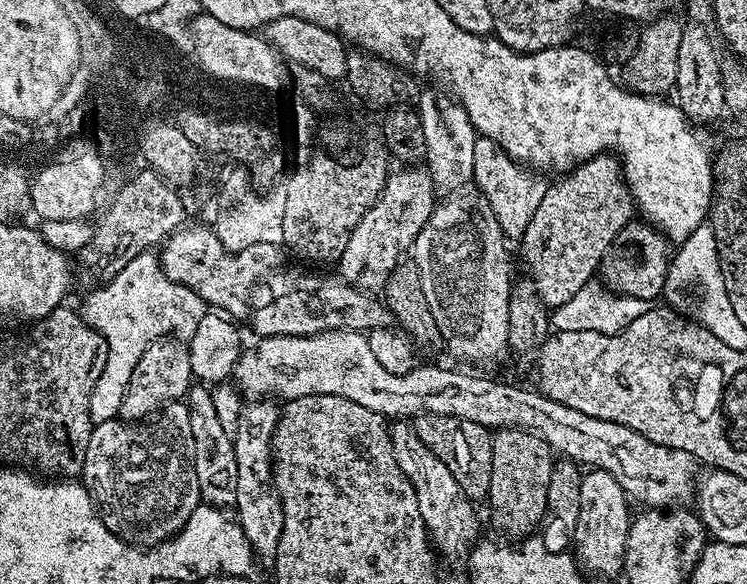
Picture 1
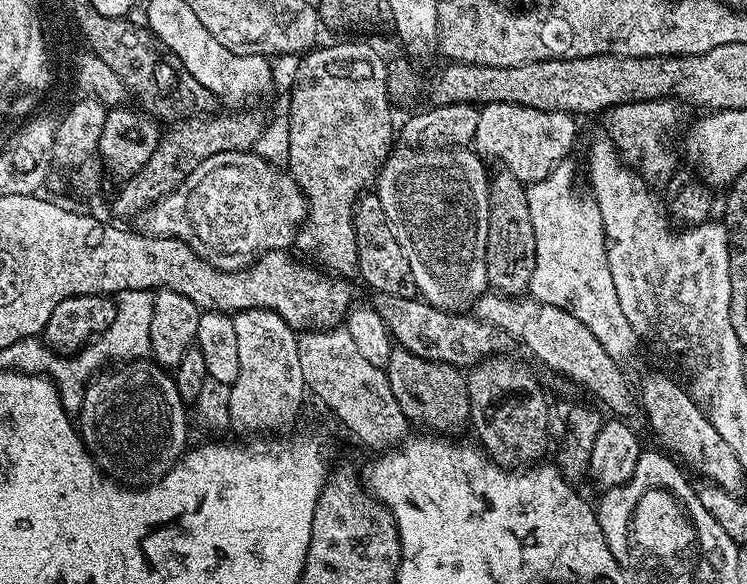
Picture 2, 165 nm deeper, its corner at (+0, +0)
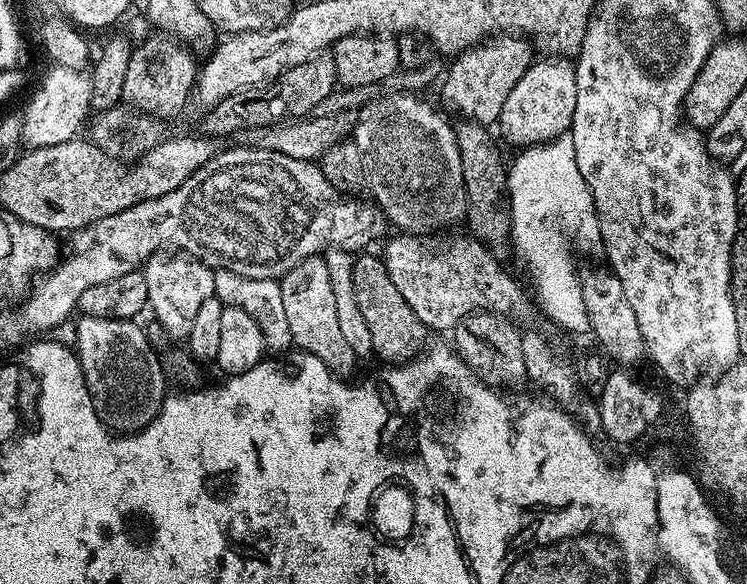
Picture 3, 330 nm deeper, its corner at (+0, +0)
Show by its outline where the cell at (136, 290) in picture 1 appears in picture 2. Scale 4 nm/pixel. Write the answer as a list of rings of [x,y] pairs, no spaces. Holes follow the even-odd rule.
[[[126,290],[115,297],[116,313],[114,314],[114,323],[116,328],[111,328],[112,332],[106,329],[108,340],[100,344],[100,348],[93,348],[84,356],[84,360],[78,356],[80,364],[76,362],[76,372],[64,372],[64,364],[52,364],[52,368],[60,368],[60,376],[64,376],[64,392],[68,392],[68,397],[64,401],[64,409],[69,414],[79,413],[80,399],[76,397],[76,392],[84,392],[88,386],[90,377],[99,373],[107,360],[116,360],[112,362],[131,362],[134,360],[143,360],[152,351],[150,346],[150,318],[152,317],[152,297],[151,291],[139,292],[138,290]]]

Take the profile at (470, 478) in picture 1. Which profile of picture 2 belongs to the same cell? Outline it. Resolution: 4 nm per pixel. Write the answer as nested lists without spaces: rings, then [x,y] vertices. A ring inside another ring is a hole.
[[[393,347],[386,367],[390,388],[394,392],[394,398],[398,398],[398,406],[402,406],[402,414],[413,425],[421,424],[421,429],[432,434],[456,434],[463,428],[469,427],[470,398],[468,397],[468,378],[461,369],[453,364],[444,364],[440,360],[427,360],[418,354],[414,354],[406,348]]]

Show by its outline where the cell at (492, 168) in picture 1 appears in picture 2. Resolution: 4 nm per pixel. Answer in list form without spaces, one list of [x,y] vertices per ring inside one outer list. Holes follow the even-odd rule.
[[[486,104],[479,109],[477,134],[474,148],[481,157],[489,161],[497,160],[503,171],[514,174],[514,178],[523,180],[525,185],[531,185],[546,178],[563,160],[569,159],[568,151],[576,140],[577,117],[571,112],[558,110],[538,110],[521,104]]]

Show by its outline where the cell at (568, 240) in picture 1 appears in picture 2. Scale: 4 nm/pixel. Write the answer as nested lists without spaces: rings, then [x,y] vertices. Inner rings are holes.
[[[675,98],[662,100],[639,100],[629,104],[617,104],[607,109],[608,132],[616,145],[616,151],[635,171],[649,182],[667,183],[678,167],[672,153],[672,135],[684,120],[685,105]]]

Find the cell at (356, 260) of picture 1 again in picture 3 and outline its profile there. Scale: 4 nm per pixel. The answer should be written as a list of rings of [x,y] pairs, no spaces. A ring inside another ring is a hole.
[[[503,39],[476,45],[451,61],[448,68],[450,77],[447,83],[447,103],[450,102],[451,108],[461,119],[491,126],[495,118],[498,118],[500,107],[510,90],[529,70],[526,54],[517,43]]]

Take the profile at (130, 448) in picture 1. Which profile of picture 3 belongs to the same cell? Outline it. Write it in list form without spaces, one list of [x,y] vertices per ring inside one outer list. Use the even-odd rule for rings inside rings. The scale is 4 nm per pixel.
[[[81,315],[79,319],[76,324],[76,340],[80,343],[78,359],[96,417],[116,434],[135,434],[151,426],[164,406],[170,384],[164,381],[164,368],[147,334],[140,332],[132,318],[110,320]]]

